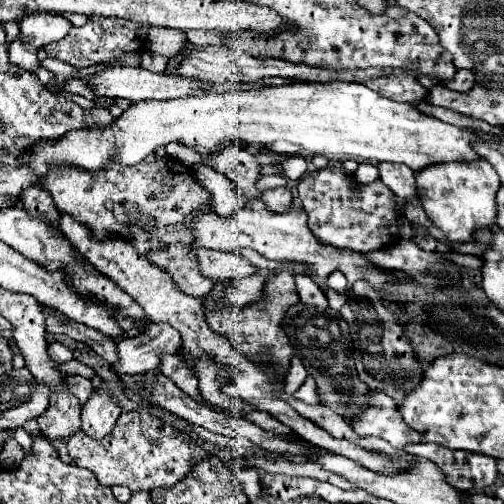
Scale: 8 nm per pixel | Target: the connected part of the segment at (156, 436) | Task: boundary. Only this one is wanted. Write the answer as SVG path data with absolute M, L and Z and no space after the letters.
M132 410L120 414L114 430L102 440L90 440L84 432L78 432L68 442L62 440L50 442L54 444L64 462L88 468L90 472L96 474L100 484L104 486L120 484L128 486L134 492L136 490L150 492L158 486L168 488L190 472L192 462L208 456L208 452L196 446L196 442L188 434L164 424L158 416L146 410Z

